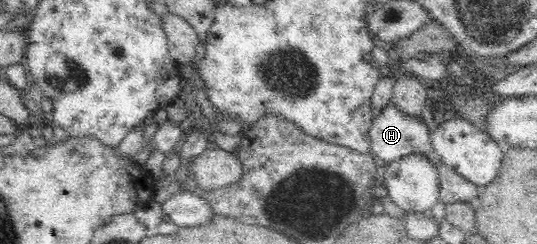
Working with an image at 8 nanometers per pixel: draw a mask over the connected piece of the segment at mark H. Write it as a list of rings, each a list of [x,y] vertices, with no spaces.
[[[391,103],[386,105],[386,107],[375,116],[369,131],[369,136],[372,155],[381,166],[405,155],[410,155],[410,153],[426,154],[428,159],[433,162],[441,161],[441,158],[436,151],[434,151],[433,145],[431,144],[431,133],[428,132],[426,124],[424,124],[422,120],[419,120],[419,117],[407,117],[407,115],[401,113],[401,111]]]

